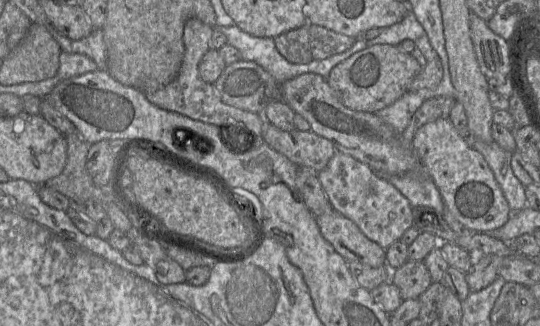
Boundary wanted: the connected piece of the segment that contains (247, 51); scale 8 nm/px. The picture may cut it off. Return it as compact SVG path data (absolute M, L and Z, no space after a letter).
M237 25L233 26L221 26L221 27L214 27L219 29L227 38L227 44L235 47L241 56L241 60L244 61L252 61L259 66L261 66L264 70L266 70L273 78L276 79L278 83L283 83L287 80L290 80L296 76L305 73L314 73L318 74L325 79L328 78L332 68L339 64L340 62L348 59L354 53L364 50L367 48L367 42L362 39L356 39L353 46L336 55L333 55L329 58L323 60L315 60L313 59L308 64L293 64L288 62L277 50L274 42L274 38L270 37L255 37L252 36L244 31L242 31Z

